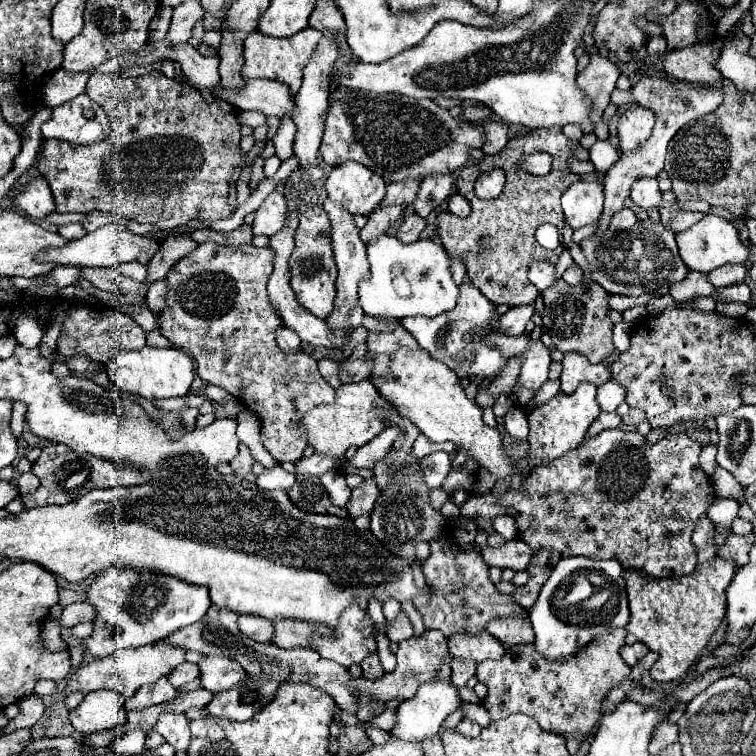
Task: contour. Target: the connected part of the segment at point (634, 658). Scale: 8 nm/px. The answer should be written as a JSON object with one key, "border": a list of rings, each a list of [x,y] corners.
{"border":[[[633,643],[633,645],[625,645],[623,649],[621,649],[621,657],[623,657],[623,661],[629,665],[629,667],[633,667],[643,655],[647,655],[647,647],[645,647],[645,643]]]}

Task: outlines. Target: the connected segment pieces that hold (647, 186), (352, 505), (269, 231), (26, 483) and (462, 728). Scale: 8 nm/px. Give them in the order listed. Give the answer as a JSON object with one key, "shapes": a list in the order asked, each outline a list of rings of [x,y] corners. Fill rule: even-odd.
{"shapes":[[[[655,177],[637,179],[637,183],[633,183],[633,187],[631,187],[631,199],[645,211],[659,207],[661,191],[659,191],[659,185],[657,185],[657,179]]],[[[369,479],[365,481],[361,487],[353,489],[353,495],[351,495],[351,501],[347,505],[349,509],[349,515],[355,519],[359,515],[365,515],[365,513],[371,513],[375,509],[375,501],[379,499],[379,489],[375,487],[375,481]]],[[[279,191],[269,193],[269,197],[255,213],[253,235],[267,235],[267,237],[275,235],[285,225],[285,215],[287,215],[285,197]]],[[[21,473],[21,477],[17,479],[17,487],[19,487],[21,495],[23,493],[33,493],[39,487],[39,479],[33,473]]],[[[463,717],[459,723],[457,723],[457,733],[461,733],[461,735],[465,735],[465,737],[477,737],[479,733],[481,733],[481,725],[479,723],[475,723],[475,721],[471,721],[471,719],[467,719],[467,717]]]]}

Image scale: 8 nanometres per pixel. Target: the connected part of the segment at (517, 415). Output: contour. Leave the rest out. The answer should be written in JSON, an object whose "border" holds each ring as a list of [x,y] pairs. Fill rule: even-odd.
{"border":[[[513,407],[507,415],[505,415],[505,429],[509,431],[509,435],[517,441],[527,441],[527,417],[521,413],[521,409]]]}

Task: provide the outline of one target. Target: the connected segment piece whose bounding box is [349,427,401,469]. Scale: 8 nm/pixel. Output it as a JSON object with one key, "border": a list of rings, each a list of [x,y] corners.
{"border":[[[387,427],[385,431],[381,431],[373,441],[369,441],[361,449],[357,449],[355,457],[349,461],[349,467],[353,467],[353,469],[373,469],[373,465],[379,459],[383,459],[385,453],[391,449],[391,445],[399,437],[399,433],[401,431],[397,431],[397,427]]]}

